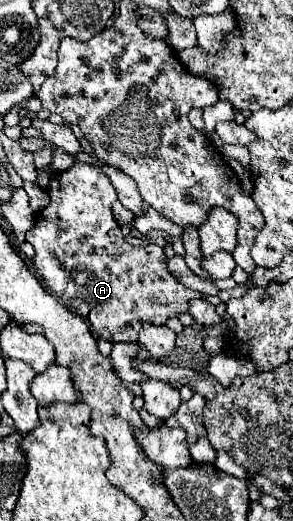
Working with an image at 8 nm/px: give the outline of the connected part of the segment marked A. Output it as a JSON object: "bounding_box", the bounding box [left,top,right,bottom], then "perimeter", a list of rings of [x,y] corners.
{"bounding_box":[27,161,204,343],"perimeter":[[[77,161],[71,169],[53,175],[47,191],[51,201],[43,211],[39,211],[35,227],[27,231],[27,241],[35,249],[33,265],[43,283],[47,283],[47,291],[51,291],[71,313],[83,317],[95,335],[111,343],[137,341],[143,321],[165,323],[169,317],[179,318],[188,312],[191,299],[204,296],[203,293],[185,289],[171,277],[165,265],[165,253],[159,245],[149,243],[149,247],[135,247],[127,243],[111,211],[111,205],[117,201],[115,189],[97,167]]]}

